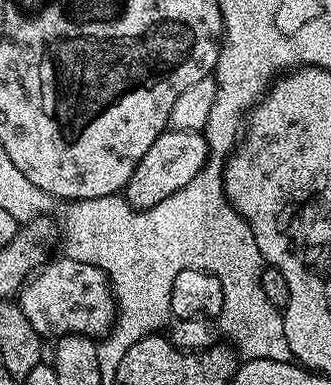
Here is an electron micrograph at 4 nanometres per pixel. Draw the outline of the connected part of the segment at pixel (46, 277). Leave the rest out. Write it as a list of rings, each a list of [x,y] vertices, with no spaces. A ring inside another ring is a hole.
[[[65,256],[59,258],[51,259],[22,286],[16,298],[21,311],[31,321],[32,328],[43,338],[54,340],[70,334],[88,335],[95,340],[105,337],[117,319],[114,293],[105,272],[92,264],[81,263]]]

